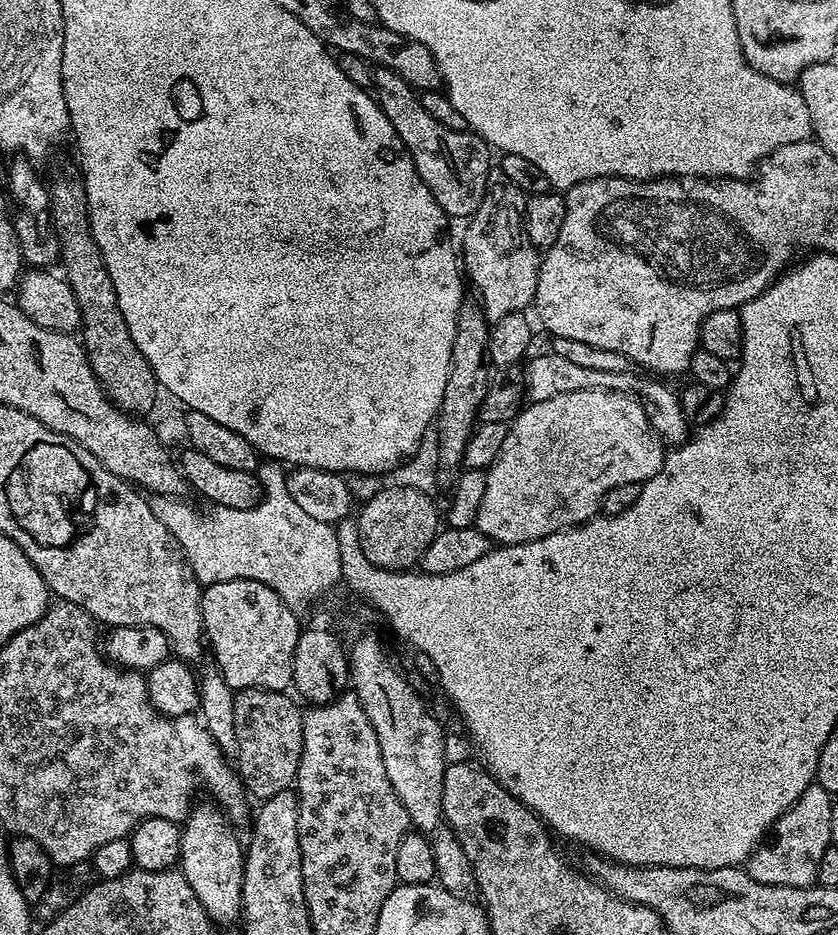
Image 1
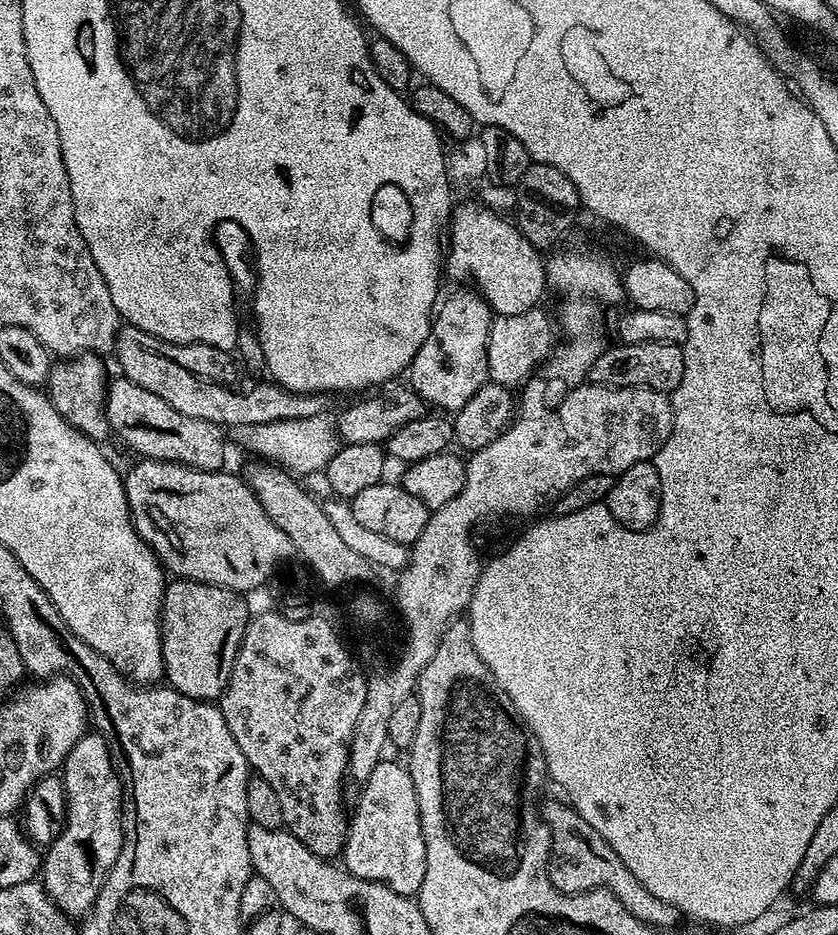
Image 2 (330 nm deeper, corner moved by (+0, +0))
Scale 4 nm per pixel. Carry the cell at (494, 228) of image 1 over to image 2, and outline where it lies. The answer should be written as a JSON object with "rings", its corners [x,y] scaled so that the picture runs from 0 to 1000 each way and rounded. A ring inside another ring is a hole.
{"rings":[[[544,312],[531,323],[530,330],[527,325],[514,354],[518,364],[525,369],[516,372],[514,367],[505,368],[489,391],[490,418],[500,421],[507,432],[517,437],[523,436],[520,439],[530,443],[548,441],[585,406],[582,363],[589,335],[581,320],[564,312]]]}

